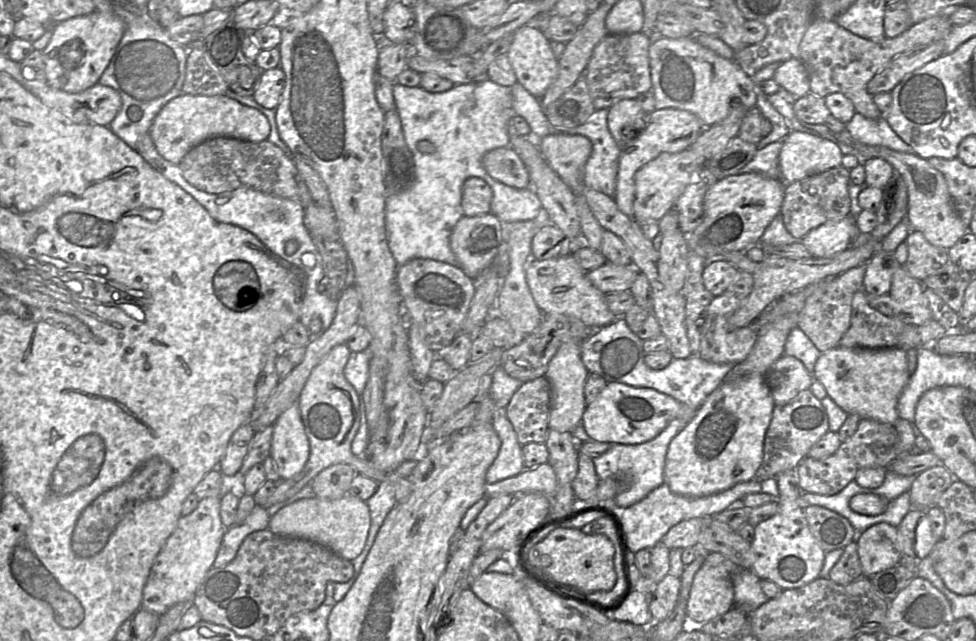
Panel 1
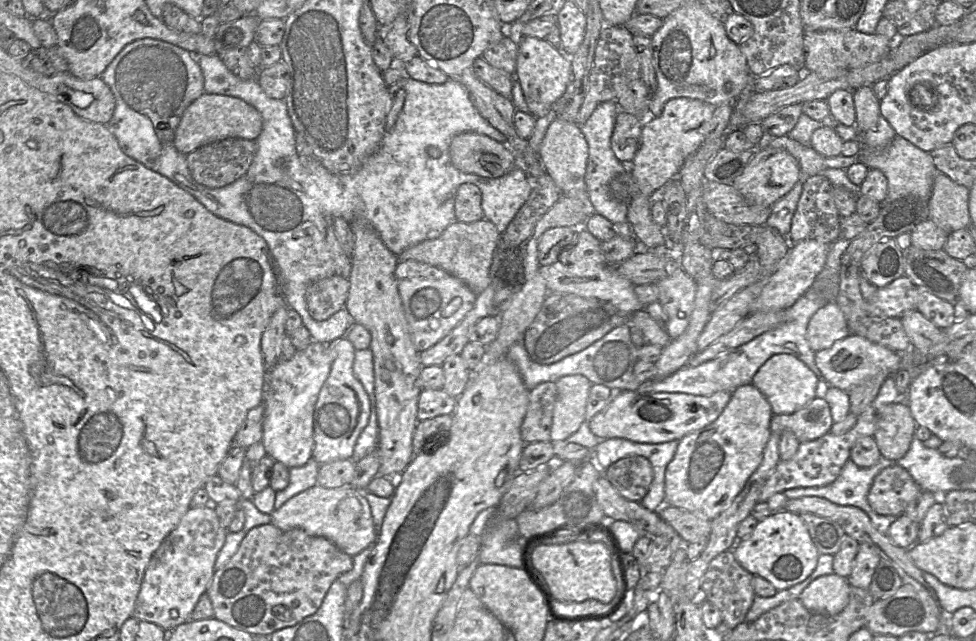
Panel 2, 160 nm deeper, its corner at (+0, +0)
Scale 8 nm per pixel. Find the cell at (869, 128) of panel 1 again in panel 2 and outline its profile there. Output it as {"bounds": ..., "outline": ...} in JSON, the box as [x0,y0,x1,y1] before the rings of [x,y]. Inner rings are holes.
{"bounds":[859,134,939,204],"outline":[[[897,134],[888,146],[878,152],[867,152],[862,147],[859,159],[868,168],[879,169],[886,176],[888,189],[885,201],[882,204],[888,204],[906,196],[915,196],[920,201],[929,203],[933,181],[937,173],[939,173],[929,152],[918,148]]]}

